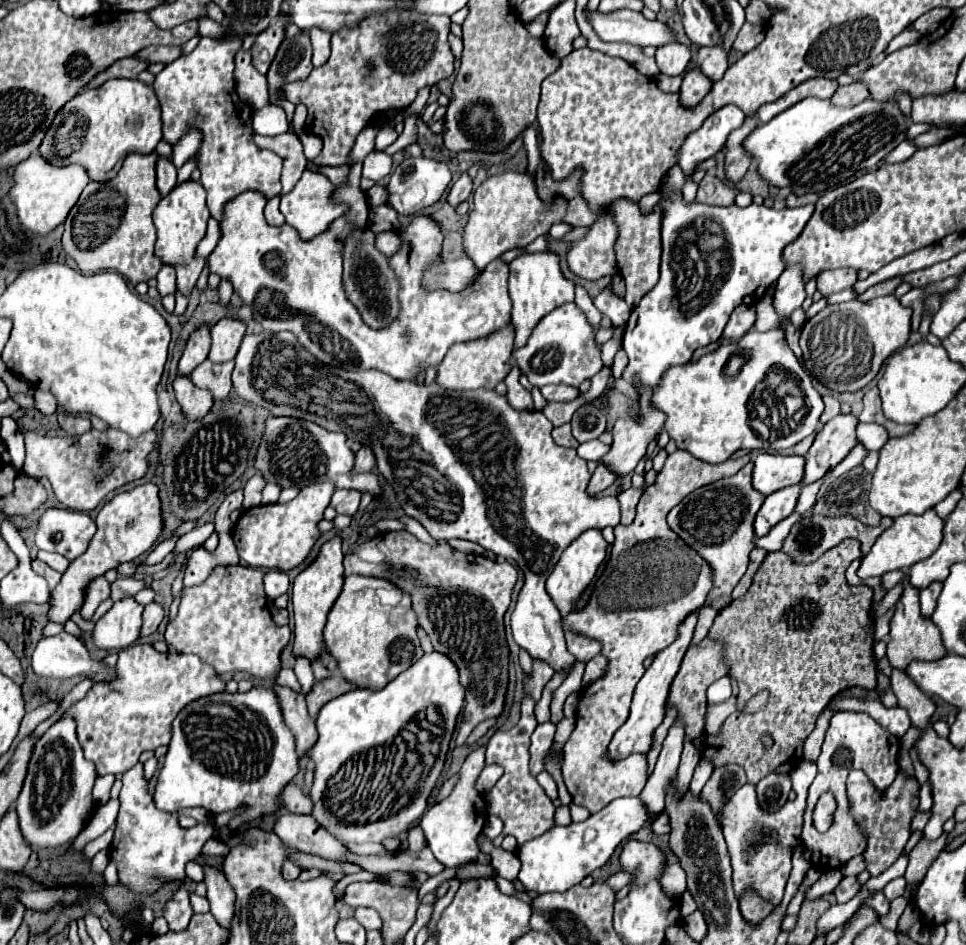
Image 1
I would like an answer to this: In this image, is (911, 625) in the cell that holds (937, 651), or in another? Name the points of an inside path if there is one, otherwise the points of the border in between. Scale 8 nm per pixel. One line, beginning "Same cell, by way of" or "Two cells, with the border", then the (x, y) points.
Same cell, by way of (927, 638)

